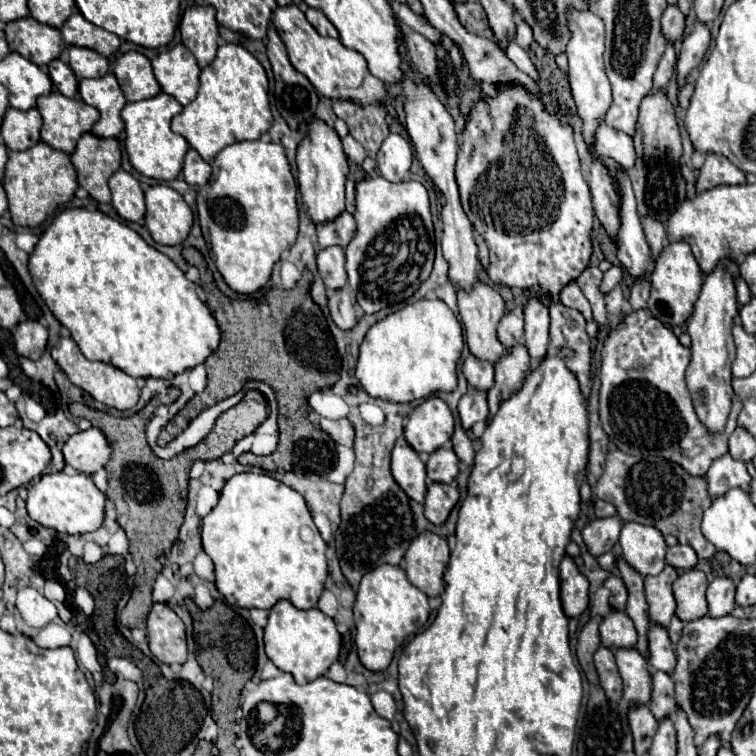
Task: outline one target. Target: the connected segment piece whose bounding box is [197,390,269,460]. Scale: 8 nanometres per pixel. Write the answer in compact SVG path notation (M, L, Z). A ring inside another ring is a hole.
M249 390L237 406L229 408L217 418L217 424L209 436L197 444L197 460L213 460L229 452L235 442L251 434L267 418L267 414L265 396L257 390Z

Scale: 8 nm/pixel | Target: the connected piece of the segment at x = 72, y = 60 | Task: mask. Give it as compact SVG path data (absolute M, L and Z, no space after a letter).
M79 46L69 48L69 66L77 76L77 80L101 78L109 72L109 60L103 54L91 48L79 48Z

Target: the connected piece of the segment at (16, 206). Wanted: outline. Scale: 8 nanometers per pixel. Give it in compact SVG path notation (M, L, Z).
M39 142L23 152L9 150L9 160L7 160L5 176L1 184L9 198L9 212L11 212L13 224L35 228L51 212L55 212L55 208L71 200L71 196L77 190L77 174L69 154L61 150L53 150L45 142Z

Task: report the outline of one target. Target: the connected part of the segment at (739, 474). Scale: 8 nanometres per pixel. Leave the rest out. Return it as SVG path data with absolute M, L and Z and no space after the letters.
M729 454L721 456L721 460L715 460L705 476L709 486L709 496L719 498L727 494L733 488L741 488L749 492L751 488L751 476L747 474L745 462L733 460Z

